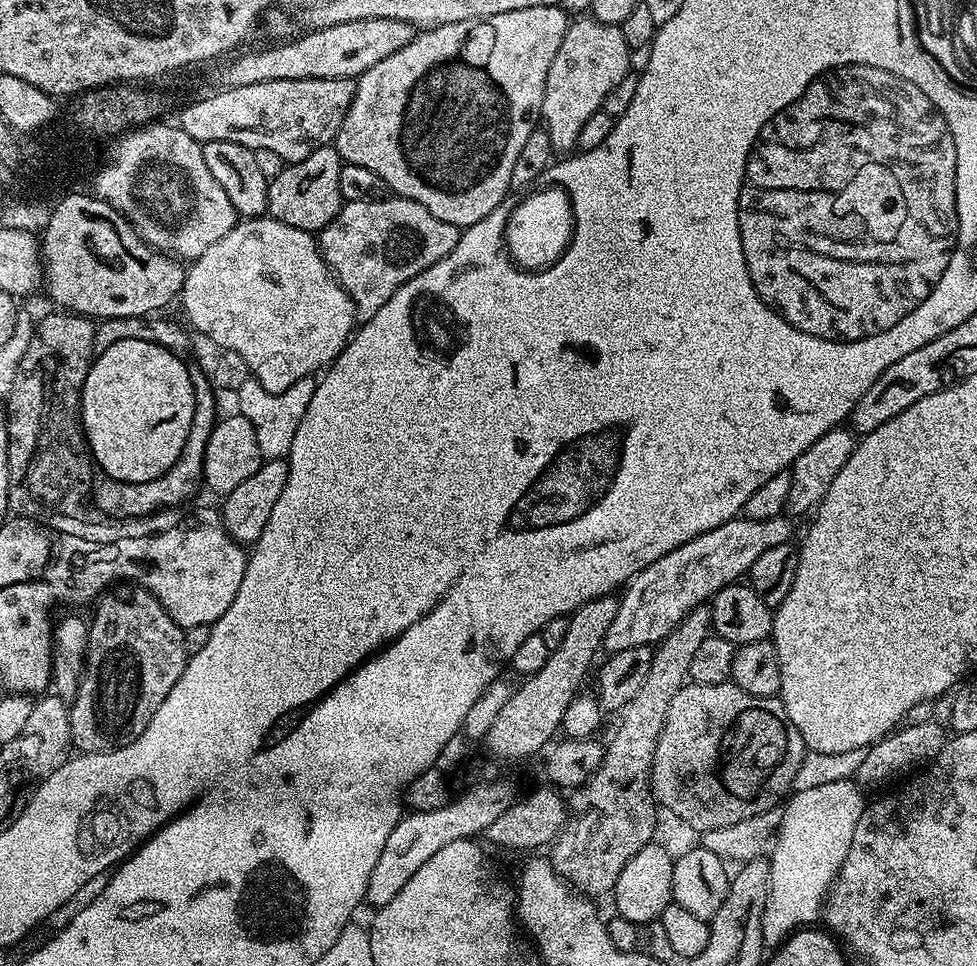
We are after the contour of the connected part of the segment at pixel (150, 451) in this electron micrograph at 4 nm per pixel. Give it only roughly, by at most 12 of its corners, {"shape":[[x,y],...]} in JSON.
{"shape":[[118,341],[88,367],[83,435],[107,479],[150,482],[194,415],[189,365]]}

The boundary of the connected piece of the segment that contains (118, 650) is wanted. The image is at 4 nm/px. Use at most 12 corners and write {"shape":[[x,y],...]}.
{"shape":[[139,586],[90,616],[68,713],[80,754],[146,730],[190,653]]}

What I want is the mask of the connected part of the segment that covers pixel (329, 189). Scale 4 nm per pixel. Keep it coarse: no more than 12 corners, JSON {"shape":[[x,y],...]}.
{"shape":[[315,148],[269,179],[267,215],[319,233],[342,207],[340,153]]}

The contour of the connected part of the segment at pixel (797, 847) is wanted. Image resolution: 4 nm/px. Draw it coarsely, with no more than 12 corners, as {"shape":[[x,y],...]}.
{"shape":[[793,791],[768,860],[765,945],[821,919],[866,807]]}

